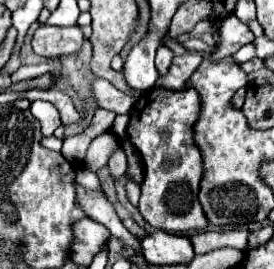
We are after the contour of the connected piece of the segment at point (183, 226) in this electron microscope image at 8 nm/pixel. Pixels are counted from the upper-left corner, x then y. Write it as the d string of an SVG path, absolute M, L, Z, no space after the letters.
M160 86L144 92L130 110L128 138L142 156L144 184L140 212L156 230L172 234L204 230L208 220L198 202L204 174L202 154L194 142L194 122L200 116L200 96L196 90L166 90Z

